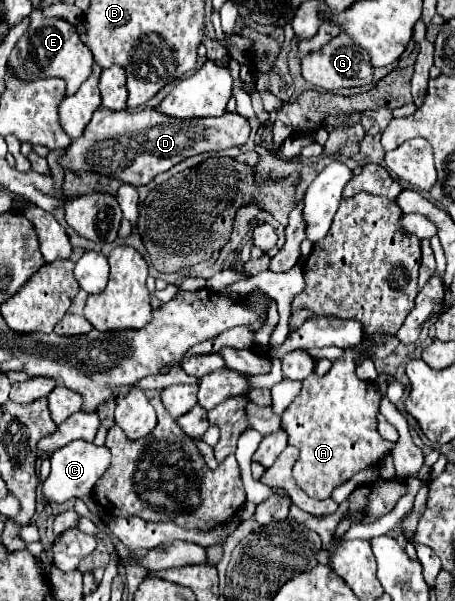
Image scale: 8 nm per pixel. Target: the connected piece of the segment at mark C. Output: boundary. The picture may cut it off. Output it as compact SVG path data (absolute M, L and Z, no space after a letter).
M71 441L71 445L65 445L65 449L57 449L51 455L51 473L49 473L49 477L41 485L41 489L43 489L43 503L47 503L47 505L61 505L61 503L69 501L69 499L77 497L77 499L81 499L89 507L89 511L93 515L97 515L105 524L109 524L112 519L111 513L109 516L100 505L91 499L93 485L105 473L109 463L111 463L111 453L107 451L107 447L97 447L97 445L87 443L87 441Z

